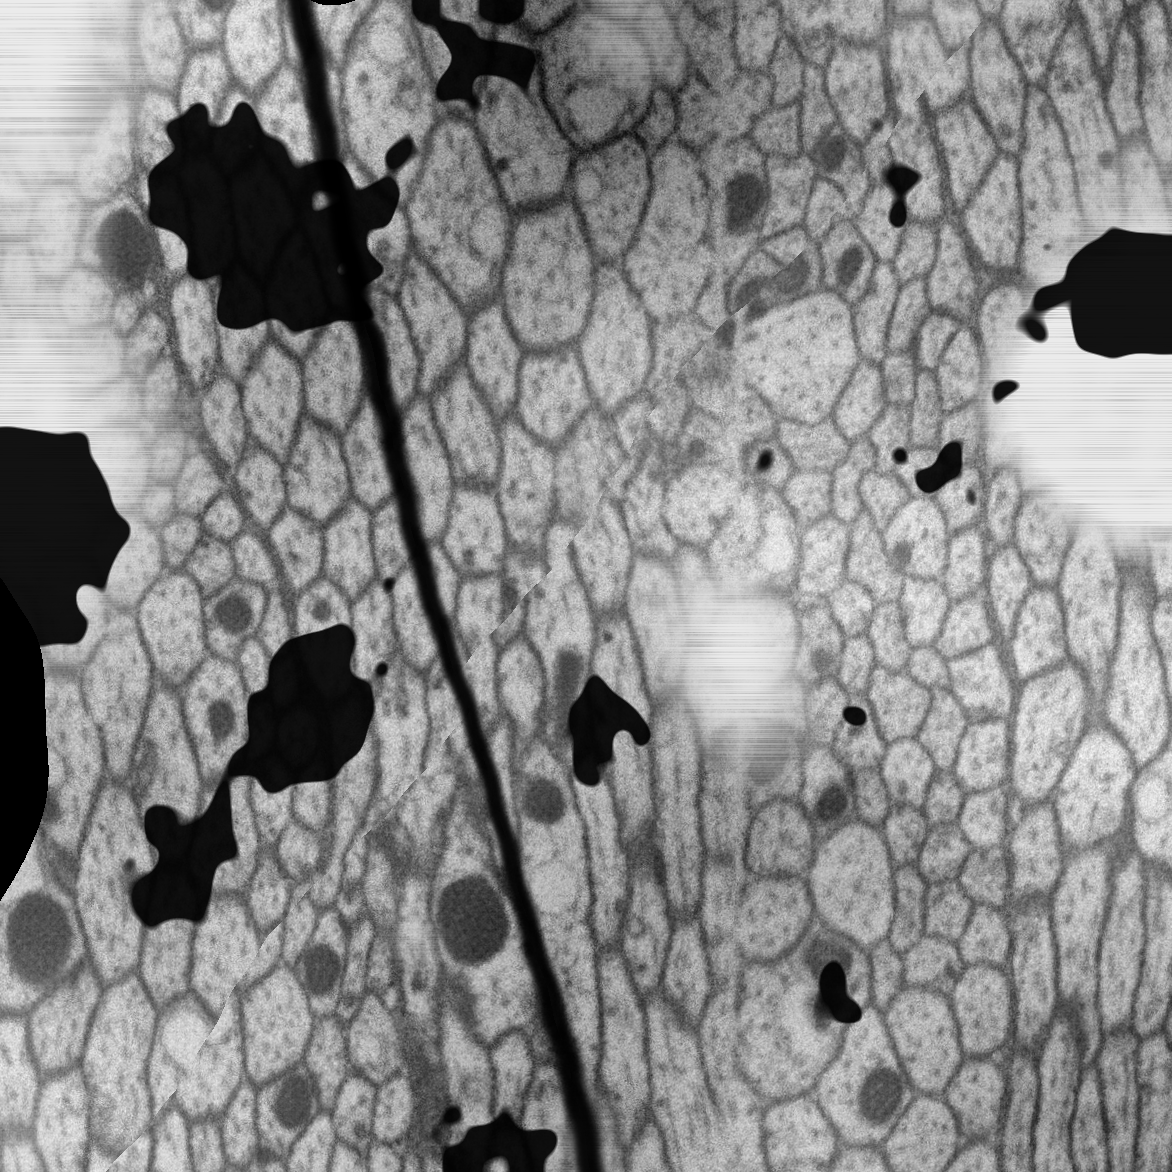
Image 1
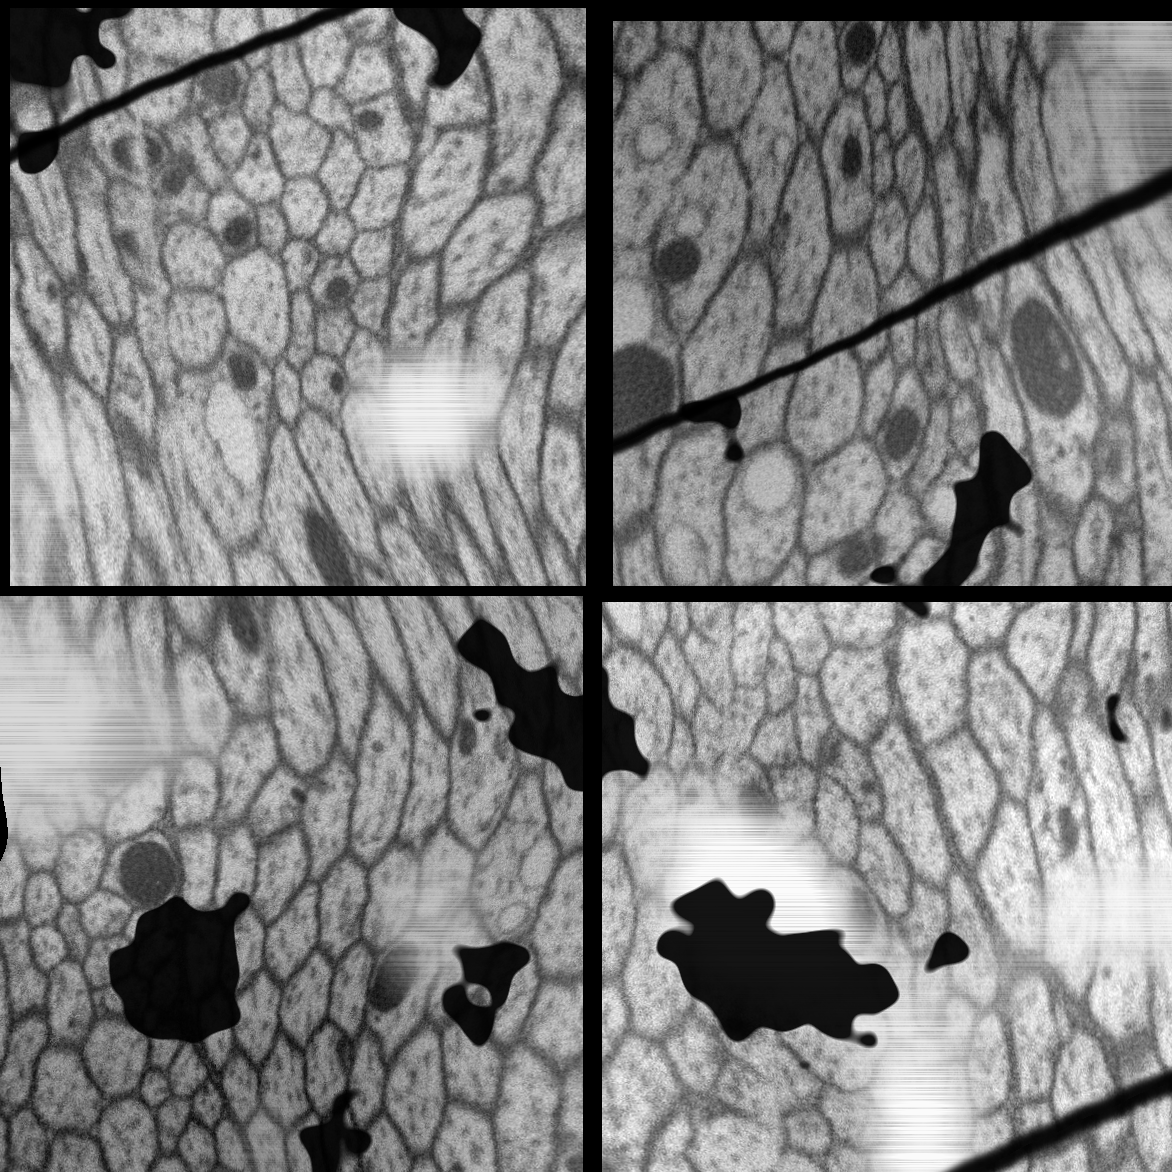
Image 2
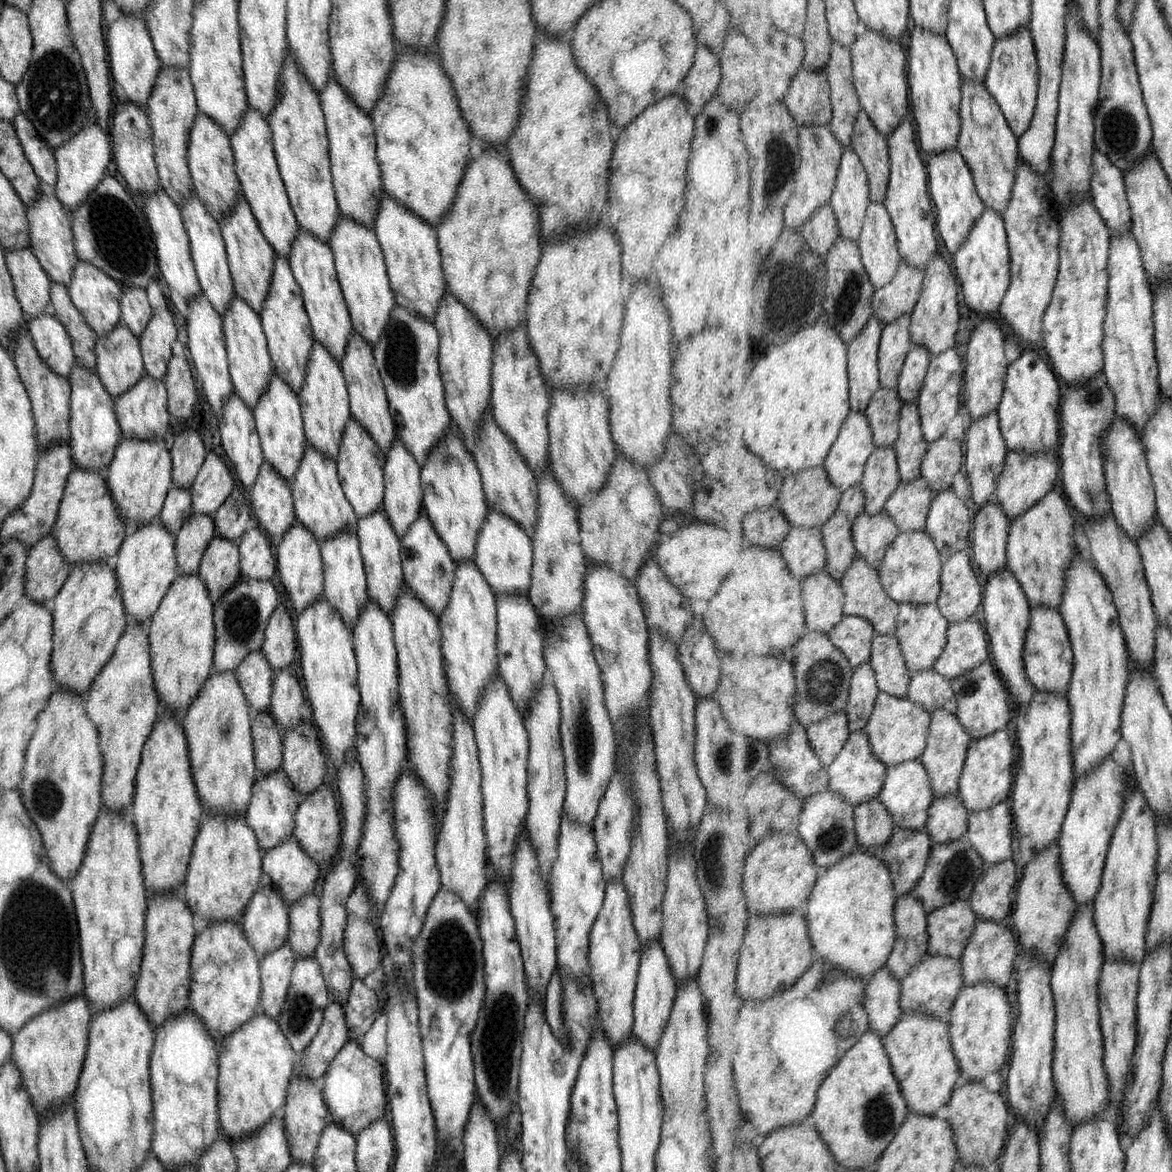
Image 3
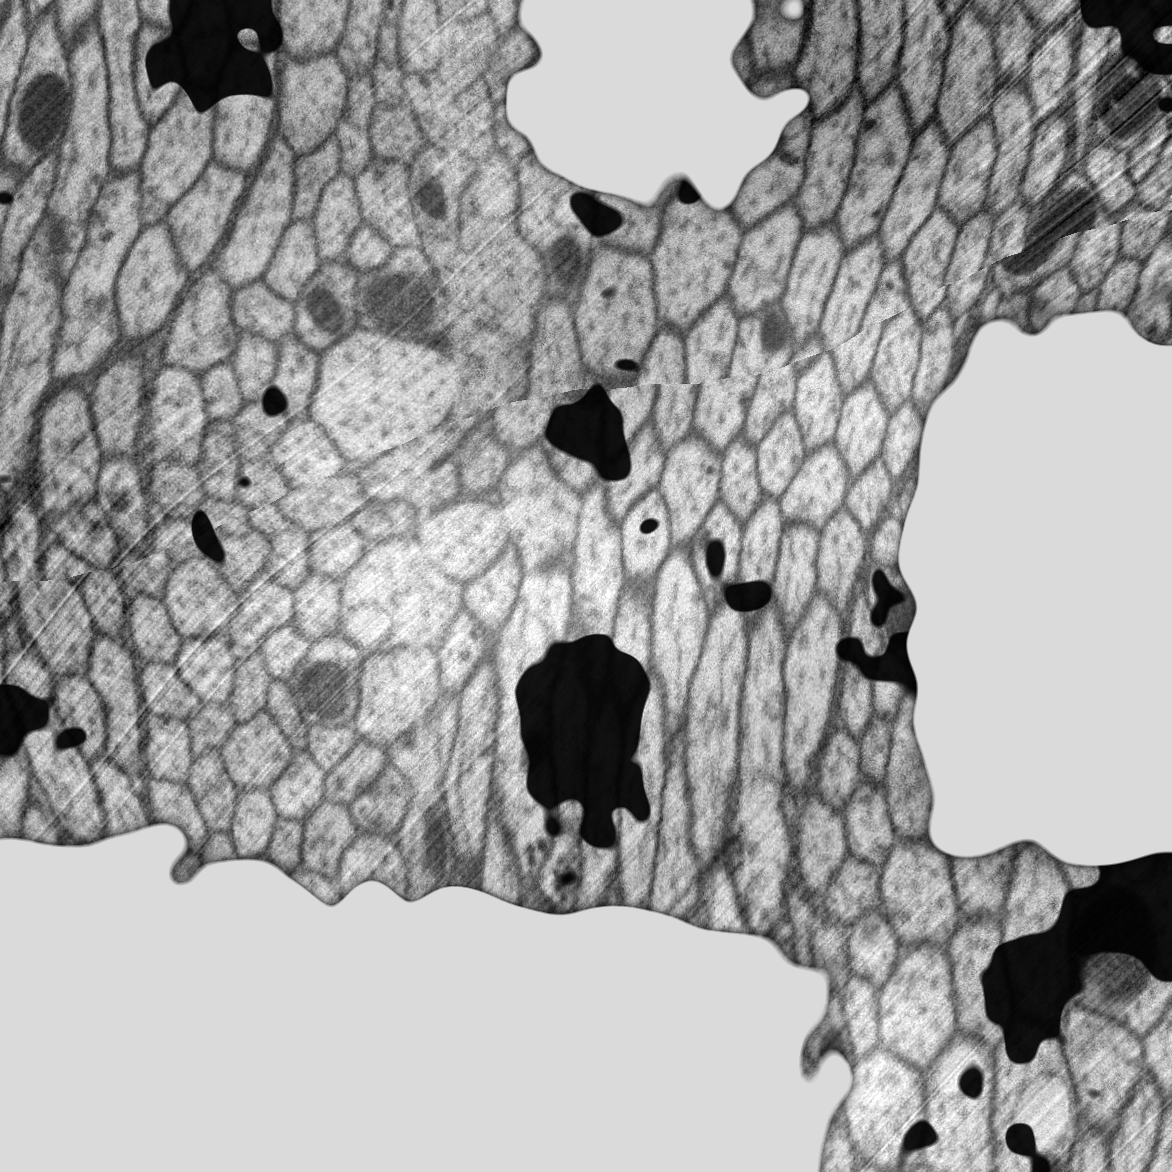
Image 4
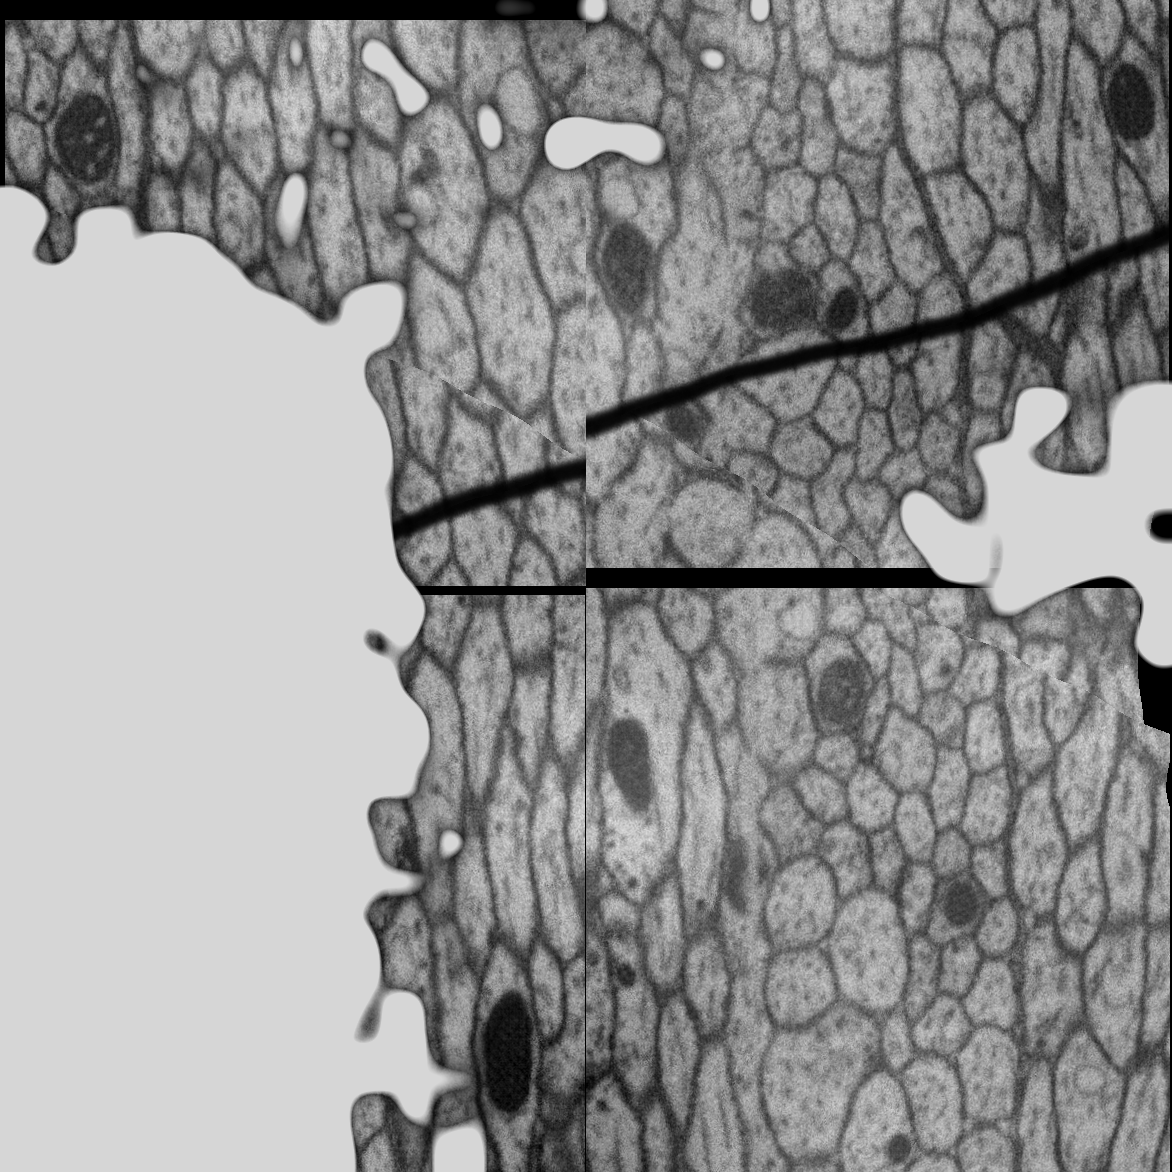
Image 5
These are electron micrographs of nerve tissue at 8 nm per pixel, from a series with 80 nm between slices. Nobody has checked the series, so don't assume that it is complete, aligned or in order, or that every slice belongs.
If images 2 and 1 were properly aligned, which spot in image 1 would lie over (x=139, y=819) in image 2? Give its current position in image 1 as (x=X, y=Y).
(x=111, y=185)

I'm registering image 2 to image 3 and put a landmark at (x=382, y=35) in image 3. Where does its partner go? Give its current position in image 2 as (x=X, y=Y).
(x=455, y=676)

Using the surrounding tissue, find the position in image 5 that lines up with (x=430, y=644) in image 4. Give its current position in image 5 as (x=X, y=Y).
(x=742, y=649)

